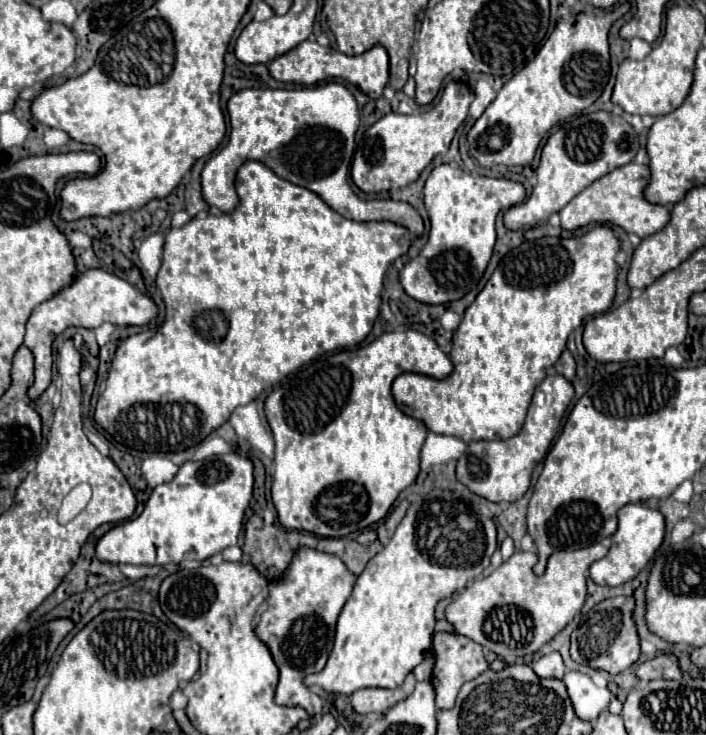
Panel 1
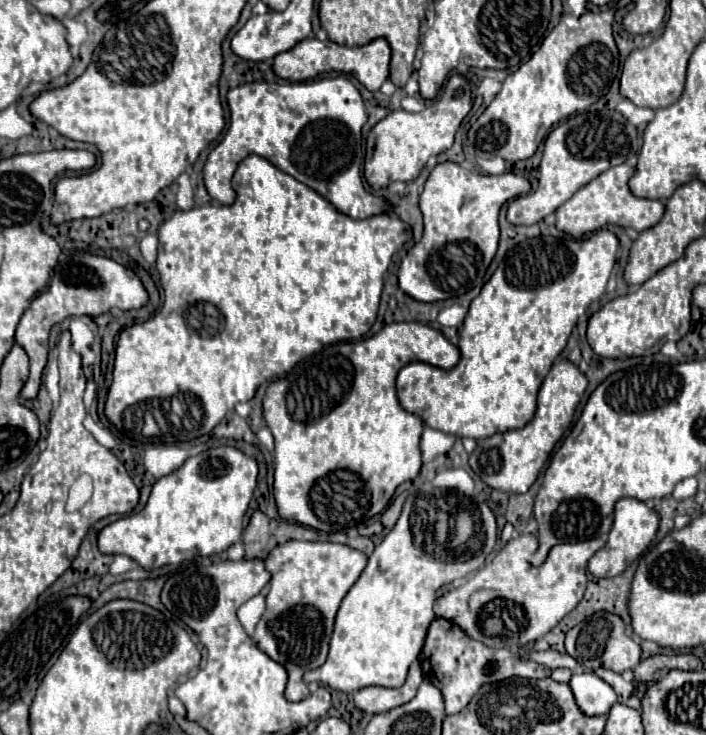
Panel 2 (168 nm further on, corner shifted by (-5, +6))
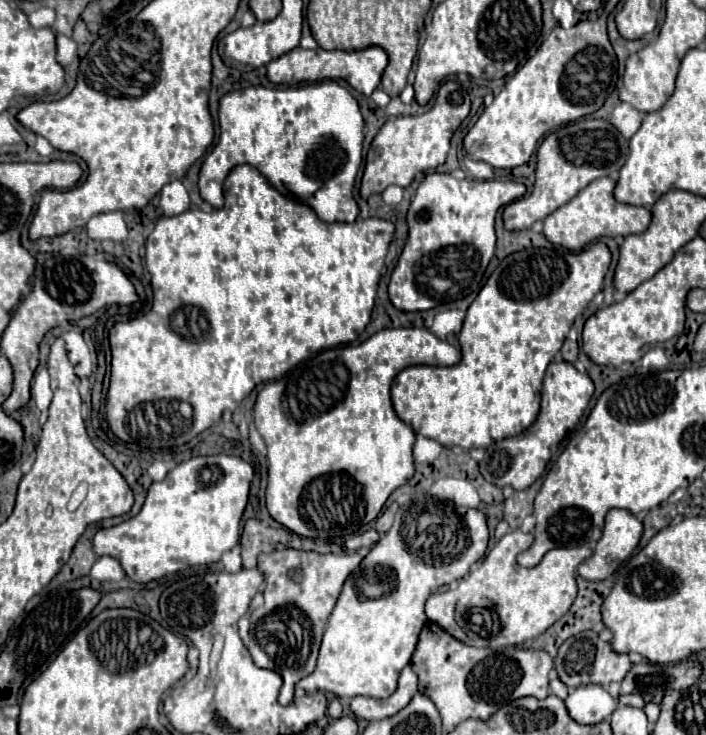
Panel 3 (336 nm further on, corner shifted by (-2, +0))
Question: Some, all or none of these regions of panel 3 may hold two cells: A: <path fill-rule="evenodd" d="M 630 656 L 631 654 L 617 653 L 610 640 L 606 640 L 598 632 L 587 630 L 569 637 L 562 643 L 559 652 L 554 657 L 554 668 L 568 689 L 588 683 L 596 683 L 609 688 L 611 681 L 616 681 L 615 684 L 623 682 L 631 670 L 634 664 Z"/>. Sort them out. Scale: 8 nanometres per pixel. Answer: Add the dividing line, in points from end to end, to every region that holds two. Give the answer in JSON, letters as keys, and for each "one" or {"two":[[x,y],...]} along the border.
{"A":"one"}

